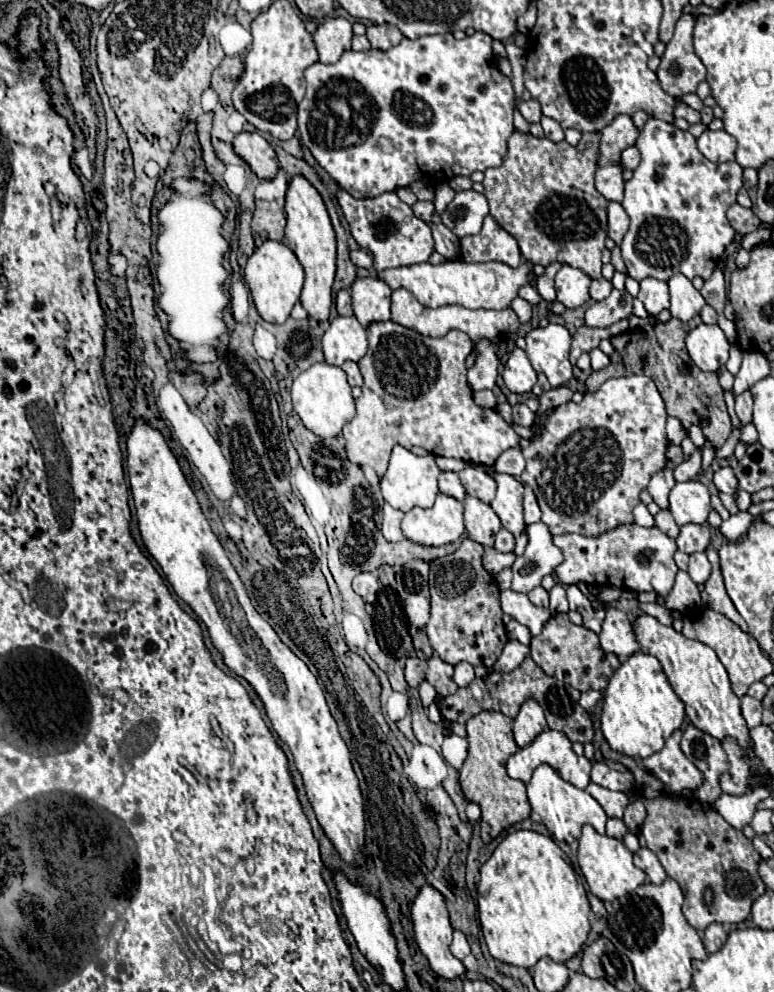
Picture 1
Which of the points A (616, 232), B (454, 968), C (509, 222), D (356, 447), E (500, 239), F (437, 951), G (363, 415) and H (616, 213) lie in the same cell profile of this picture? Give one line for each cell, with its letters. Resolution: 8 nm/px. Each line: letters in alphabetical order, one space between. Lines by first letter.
A H
B F
C
D G
E

